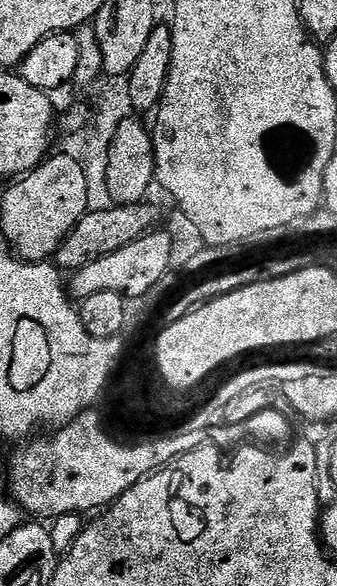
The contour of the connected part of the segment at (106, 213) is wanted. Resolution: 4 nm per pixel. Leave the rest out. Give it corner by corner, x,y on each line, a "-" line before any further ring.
148,202
139,204
117,204
97,210
89,210
70,230
70,234
60,244
54,257
55,267
68,274
75,274
79,268
90,266
90,262
98,262
98,258
106,258
114,254
114,250
122,250
122,246
130,246
130,242
140,240
148,232
153,231
156,212

